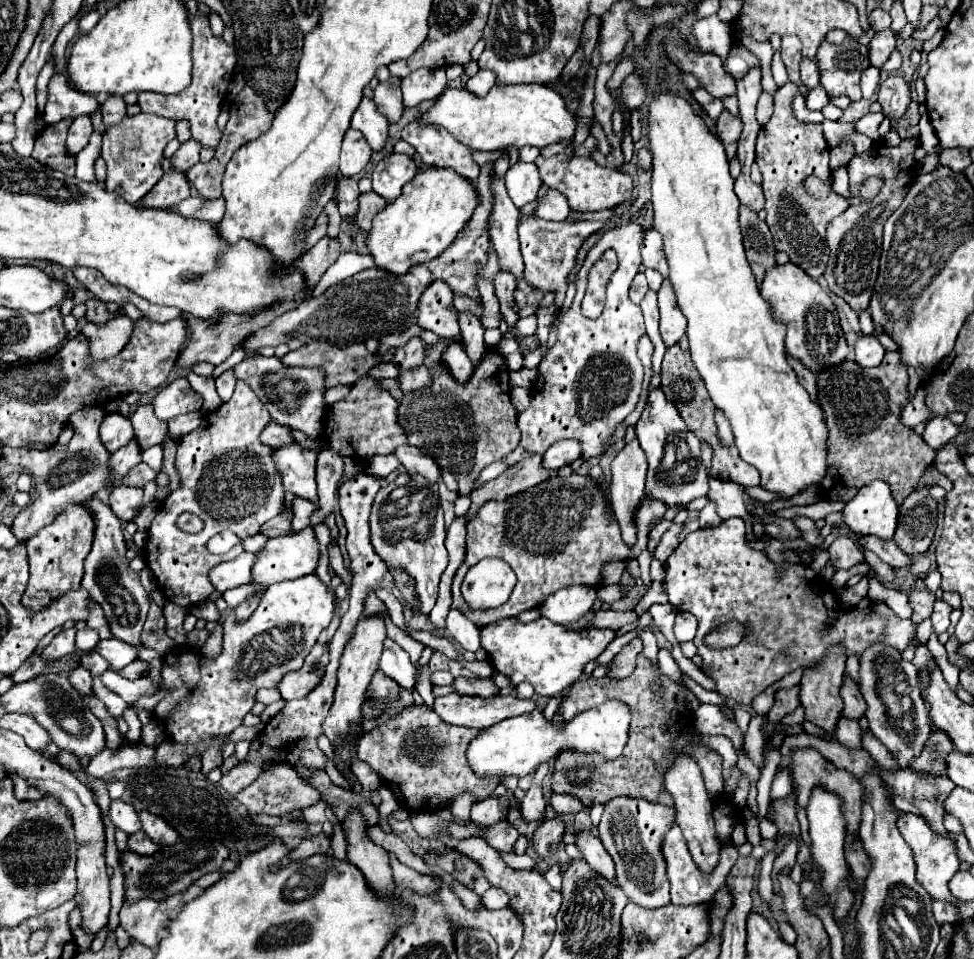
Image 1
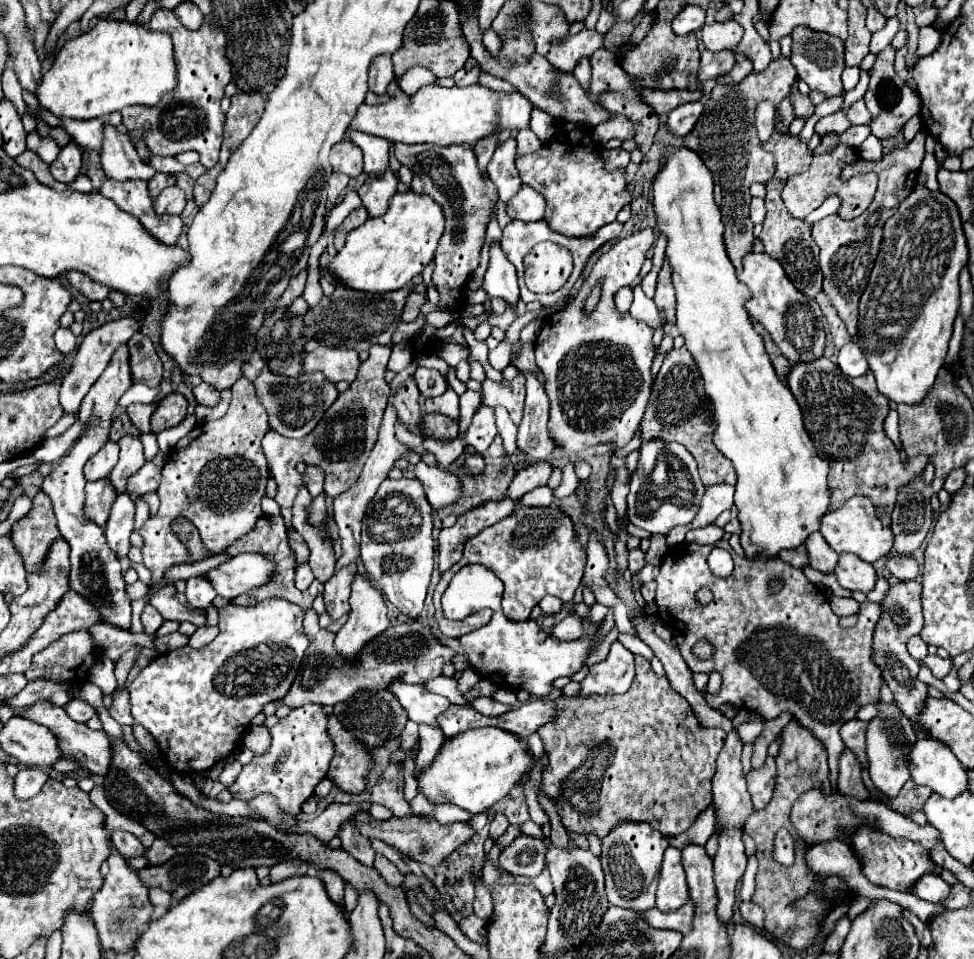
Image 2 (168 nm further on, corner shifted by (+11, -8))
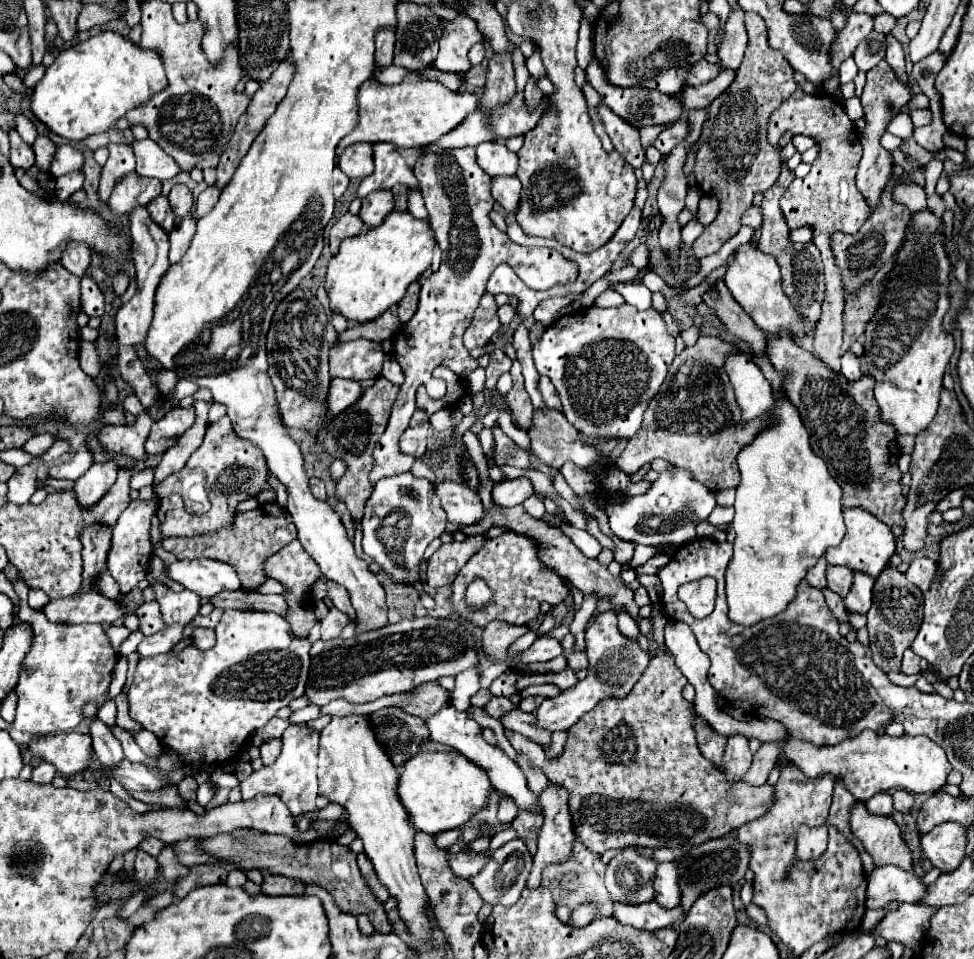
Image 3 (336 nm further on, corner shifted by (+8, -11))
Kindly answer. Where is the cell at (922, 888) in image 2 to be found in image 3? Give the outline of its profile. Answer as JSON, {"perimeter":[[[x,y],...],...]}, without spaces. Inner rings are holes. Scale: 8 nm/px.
{"perimeter":[[[878,867],[868,879],[866,907],[880,909],[890,901],[920,903],[926,897],[928,885],[922,877],[902,871],[898,867]]]}

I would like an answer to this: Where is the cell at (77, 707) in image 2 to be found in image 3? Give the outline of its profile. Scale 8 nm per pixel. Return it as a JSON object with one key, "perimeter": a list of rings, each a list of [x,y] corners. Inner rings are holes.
{"perimeter":[[[92,719],[90,721],[90,735],[92,735],[94,753],[98,755],[102,765],[112,767],[114,763],[124,759],[120,741],[112,735],[112,731],[110,731],[110,727],[106,723],[102,723],[100,719]]]}

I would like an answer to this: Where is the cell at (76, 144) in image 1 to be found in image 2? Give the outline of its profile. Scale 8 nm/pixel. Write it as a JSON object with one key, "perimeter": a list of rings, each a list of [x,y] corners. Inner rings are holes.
{"perimeter":[[[69,142],[61,148],[59,158],[51,164],[51,174],[55,180],[71,184],[79,176],[81,168],[81,148],[75,142]]]}

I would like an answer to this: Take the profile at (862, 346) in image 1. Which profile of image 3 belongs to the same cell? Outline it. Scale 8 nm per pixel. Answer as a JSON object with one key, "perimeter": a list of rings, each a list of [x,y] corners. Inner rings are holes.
{"perimeter":[[[846,351],[842,355],[842,375],[848,381],[856,381],[862,377],[862,367],[860,367],[860,357],[856,357],[852,351]]]}

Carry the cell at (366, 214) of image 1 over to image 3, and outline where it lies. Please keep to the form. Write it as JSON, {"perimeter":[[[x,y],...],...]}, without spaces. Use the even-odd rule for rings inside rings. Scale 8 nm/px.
{"perimeter":[[[344,213],[336,221],[336,225],[332,227],[332,231],[330,231],[330,251],[336,253],[344,237],[354,237],[354,235],[358,235],[362,231],[364,231],[364,221],[360,219],[360,215]]]}

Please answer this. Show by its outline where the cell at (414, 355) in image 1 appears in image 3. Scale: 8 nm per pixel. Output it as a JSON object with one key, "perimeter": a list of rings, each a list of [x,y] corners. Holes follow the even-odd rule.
{"perimeter":[[[416,409],[408,429],[400,437],[400,447],[406,453],[412,453],[414,457],[422,457],[426,453],[426,443],[428,443],[428,413],[422,409]]]}

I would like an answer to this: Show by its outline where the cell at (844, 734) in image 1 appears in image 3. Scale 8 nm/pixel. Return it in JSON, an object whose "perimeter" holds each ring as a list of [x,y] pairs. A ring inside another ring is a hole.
{"perimeter":[[[856,801],[850,809],[850,829],[862,841],[864,849],[872,855],[876,867],[896,865],[912,871],[912,851],[900,837],[900,829],[890,817],[872,815],[864,801]]]}

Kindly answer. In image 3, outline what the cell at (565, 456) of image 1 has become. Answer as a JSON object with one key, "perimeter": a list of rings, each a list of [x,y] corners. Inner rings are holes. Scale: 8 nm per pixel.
{"perimeter":[[[518,477],[518,479],[506,479],[498,483],[492,489],[492,499],[502,507],[514,507],[524,503],[524,499],[528,499],[532,493],[534,493],[532,481],[528,477]]]}

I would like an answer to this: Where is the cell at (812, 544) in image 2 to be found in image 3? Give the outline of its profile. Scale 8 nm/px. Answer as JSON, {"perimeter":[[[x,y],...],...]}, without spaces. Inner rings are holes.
{"perimeter":[[[828,565],[826,569],[826,579],[828,579],[828,589],[836,591],[840,597],[846,597],[852,585],[852,571],[842,567],[842,565]]]}

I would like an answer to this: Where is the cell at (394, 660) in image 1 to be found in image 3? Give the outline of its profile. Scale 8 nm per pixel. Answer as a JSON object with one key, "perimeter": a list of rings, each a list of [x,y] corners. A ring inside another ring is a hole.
{"perimeter":[[[446,703],[438,713],[430,715],[430,717],[426,719],[426,727],[428,727],[428,731],[430,731],[430,739],[434,739],[434,741],[438,741],[438,743],[444,743],[444,745],[450,745],[450,747],[454,747],[456,751],[462,751],[462,755],[466,755],[468,759],[474,759],[474,763],[478,763],[480,767],[484,767],[484,769],[488,771],[494,787],[496,787],[498,791],[510,795],[510,797],[516,801],[518,809],[528,811],[530,807],[538,805],[538,799],[536,799],[536,797],[532,795],[532,791],[528,789],[528,783],[526,783],[526,777],[522,775],[522,769],[520,769],[514,761],[510,761],[510,759],[504,755],[502,749],[488,745],[488,743],[482,739],[482,735],[480,735],[482,727],[480,727],[474,719],[470,719],[466,713],[456,711],[452,703]]]}

